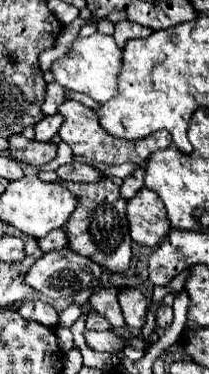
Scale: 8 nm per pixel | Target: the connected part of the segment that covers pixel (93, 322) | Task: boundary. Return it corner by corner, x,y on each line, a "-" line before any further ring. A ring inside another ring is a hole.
90,309
86,315
86,329
112,329
112,325
100,313
96,313
96,309

